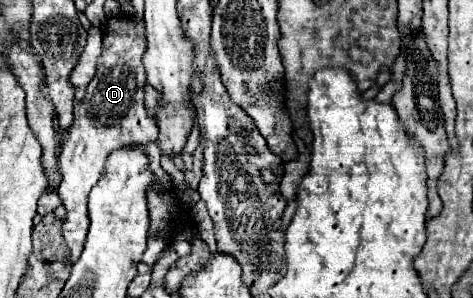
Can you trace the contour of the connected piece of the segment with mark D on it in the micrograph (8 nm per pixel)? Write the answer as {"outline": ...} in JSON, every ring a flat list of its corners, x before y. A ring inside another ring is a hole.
{"outline":[[131,16,109,18,107,26,103,28,103,52,97,64,97,74,89,82,85,98,75,102,75,120,65,134,59,154,59,170,63,174,63,182,57,188,57,194,67,210,67,216,63,218,63,238,65,246,69,248,69,264,81,256,89,228,87,196,103,176,107,156,119,148,145,146,155,142,159,136,159,126,147,116,143,106,143,54,143,24,135,22]]}

